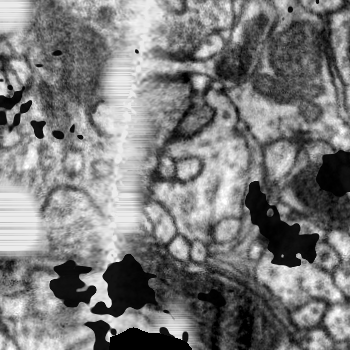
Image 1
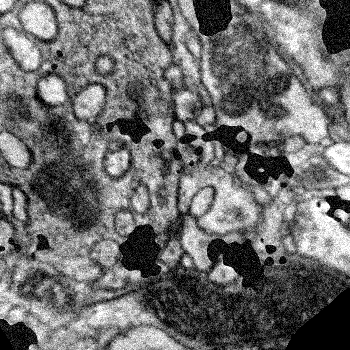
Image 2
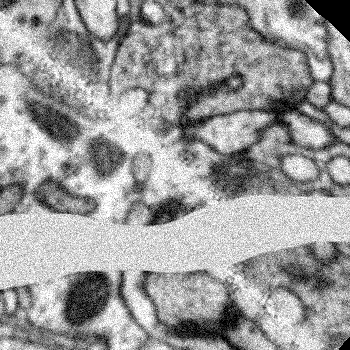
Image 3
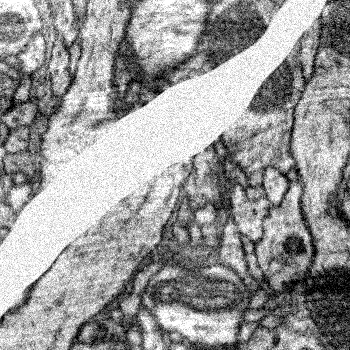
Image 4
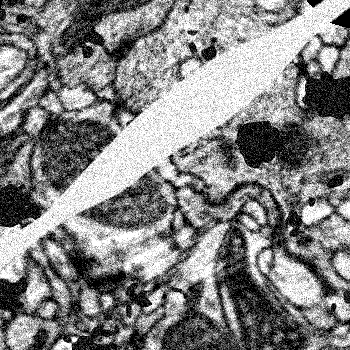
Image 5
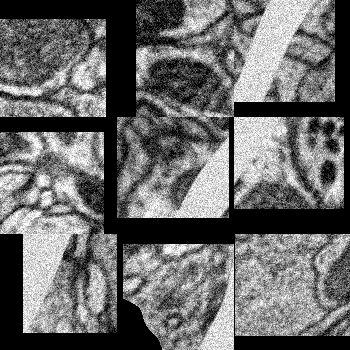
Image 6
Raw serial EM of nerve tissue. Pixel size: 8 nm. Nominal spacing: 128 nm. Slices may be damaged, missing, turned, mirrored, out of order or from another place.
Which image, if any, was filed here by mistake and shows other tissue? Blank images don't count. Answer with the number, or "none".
4

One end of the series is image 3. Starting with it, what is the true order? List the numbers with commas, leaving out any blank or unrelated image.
3, 6, 5, 1, 2

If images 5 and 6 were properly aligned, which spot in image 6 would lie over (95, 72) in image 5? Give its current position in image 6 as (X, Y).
(83, 95)

